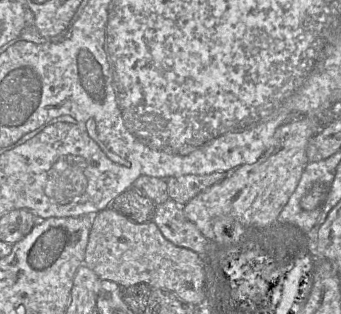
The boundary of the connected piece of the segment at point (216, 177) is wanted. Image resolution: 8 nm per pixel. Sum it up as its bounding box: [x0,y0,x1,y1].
[166,171,232,206]

